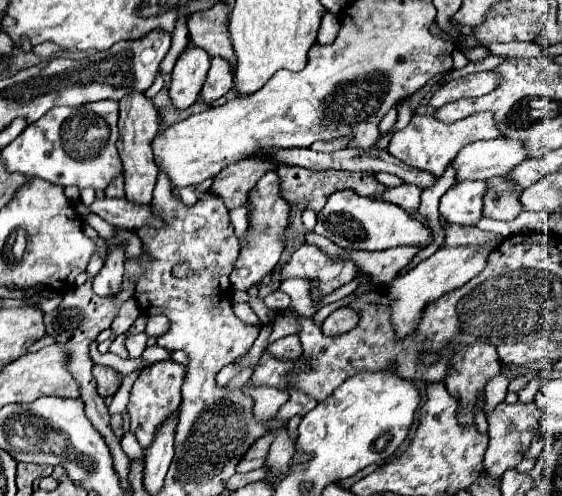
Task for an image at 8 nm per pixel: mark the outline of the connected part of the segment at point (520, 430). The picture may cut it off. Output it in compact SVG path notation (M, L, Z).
M502 401L486 417L488 425L490 425L490 429L488 429L490 443L488 443L488 451L486 451L486 457L484 457L484 469L486 469L488 475L502 477L504 471L514 469L522 461L522 455L530 447L530 441L538 435L538 431L536 431L538 429L538 421L528 417L528 407L534 407L534 403L508 405L508 403Z

